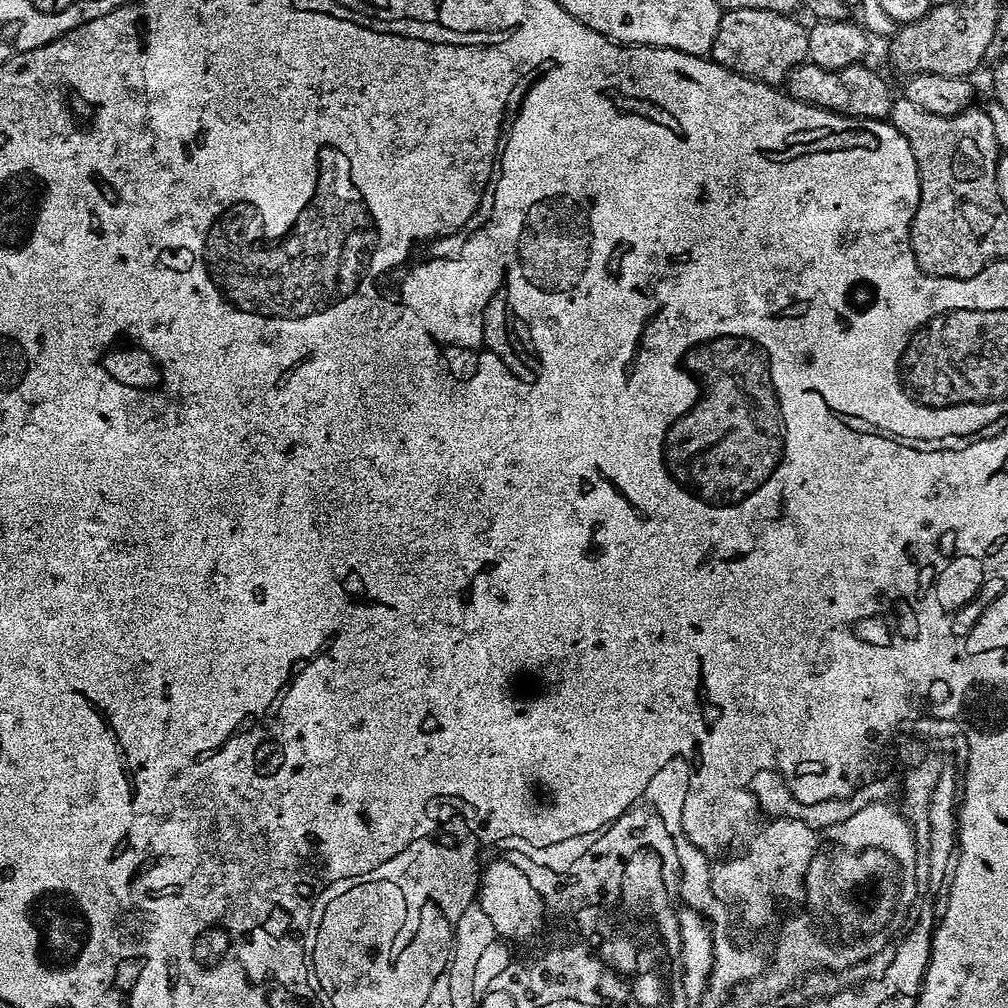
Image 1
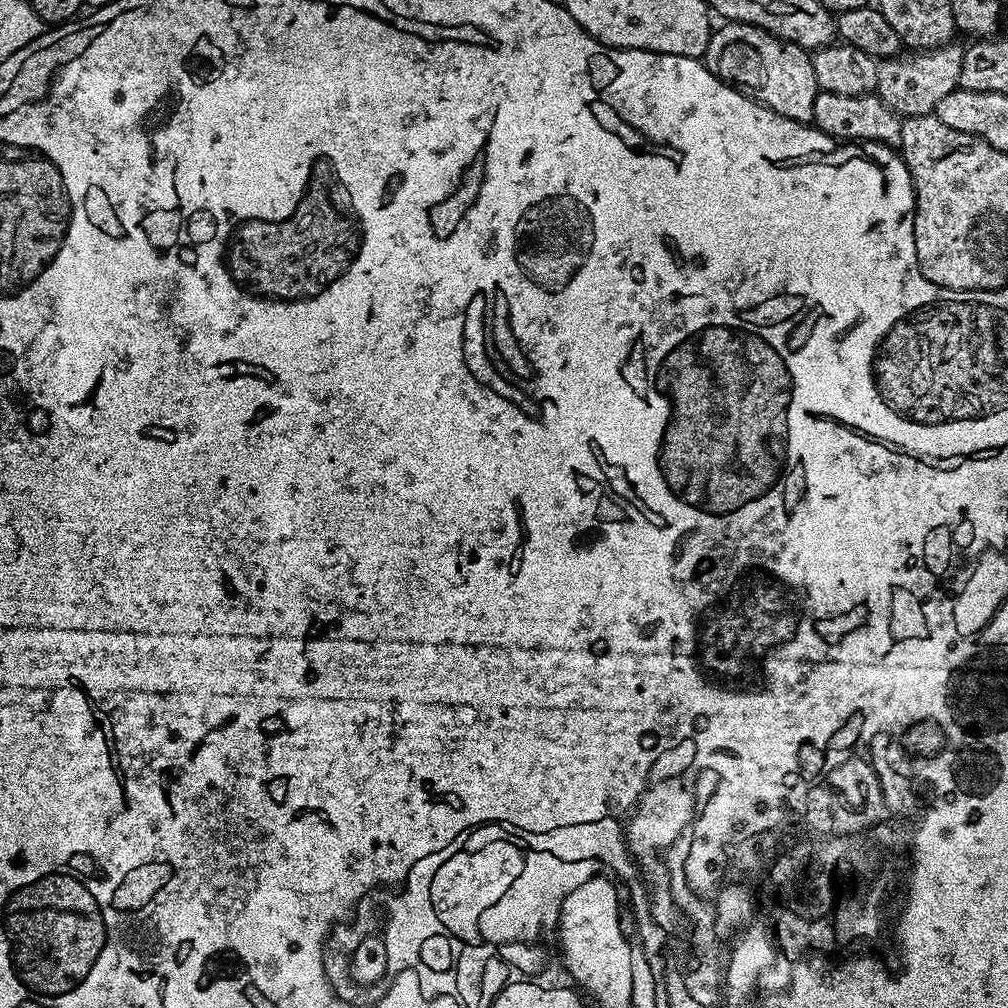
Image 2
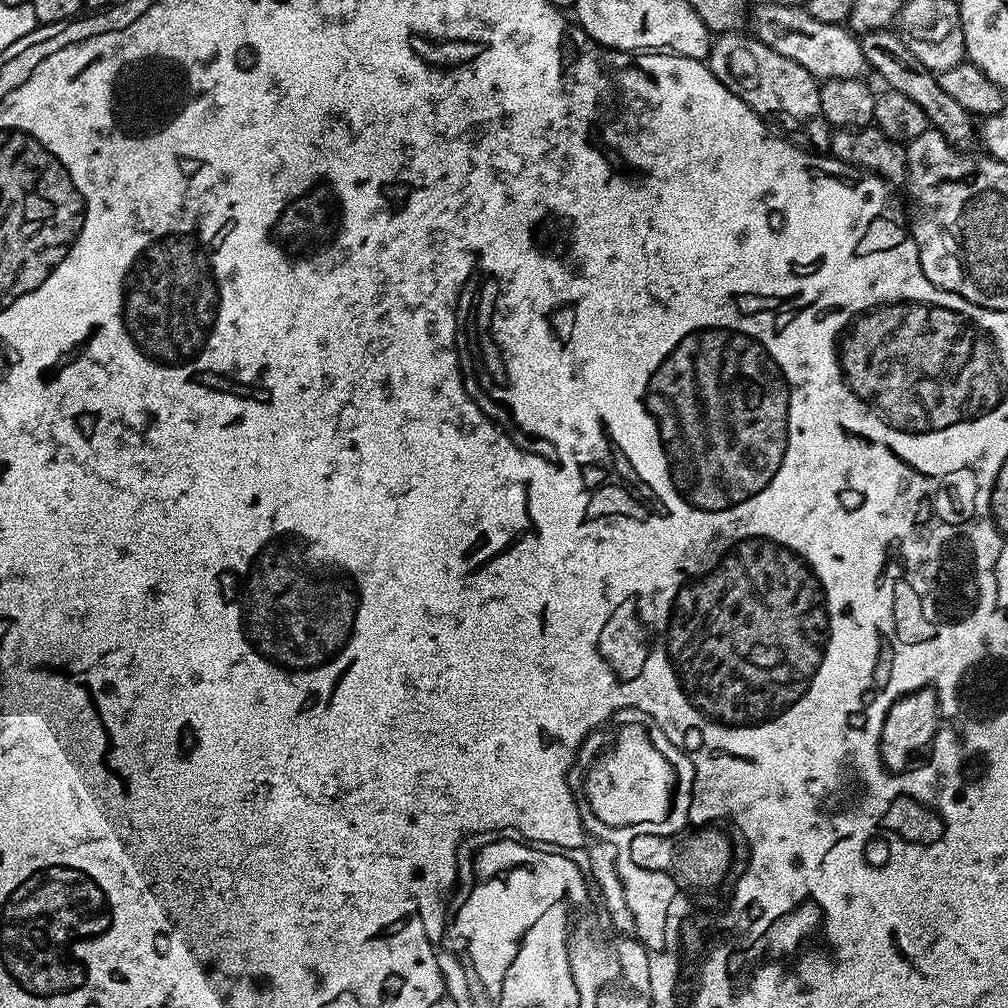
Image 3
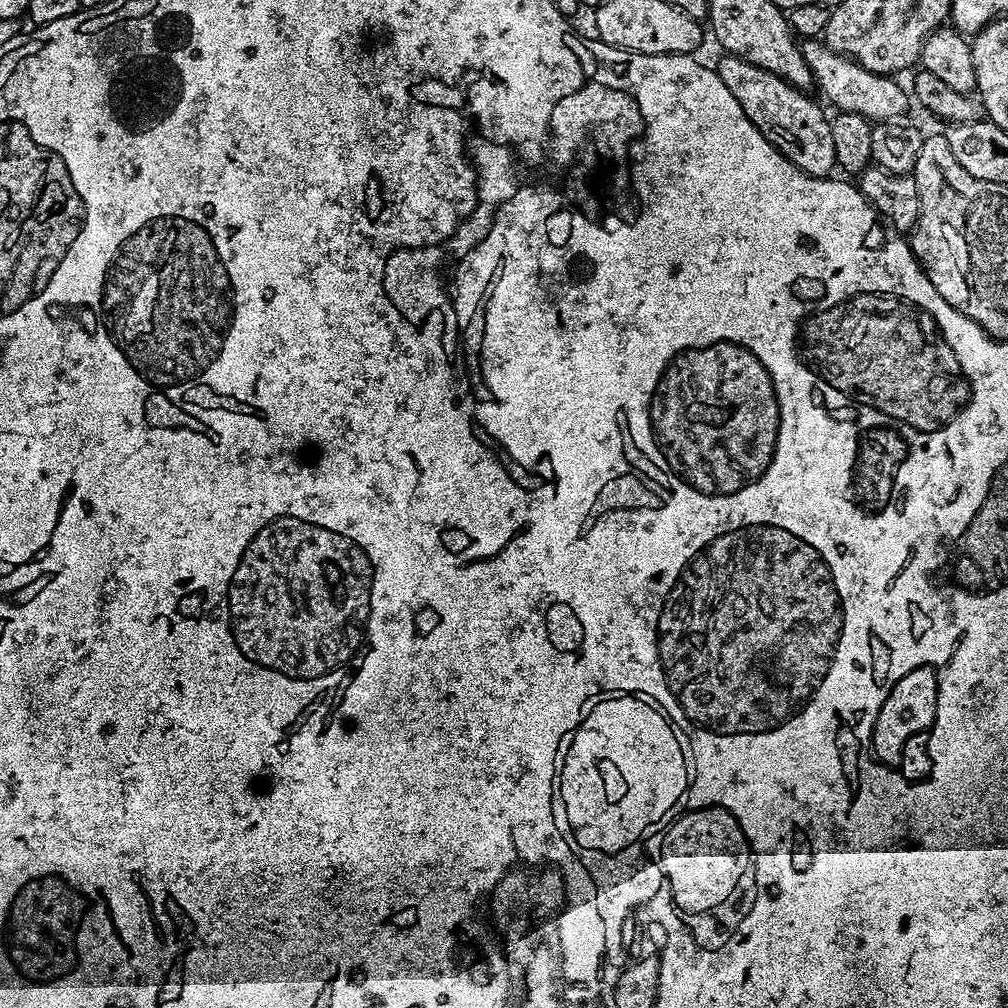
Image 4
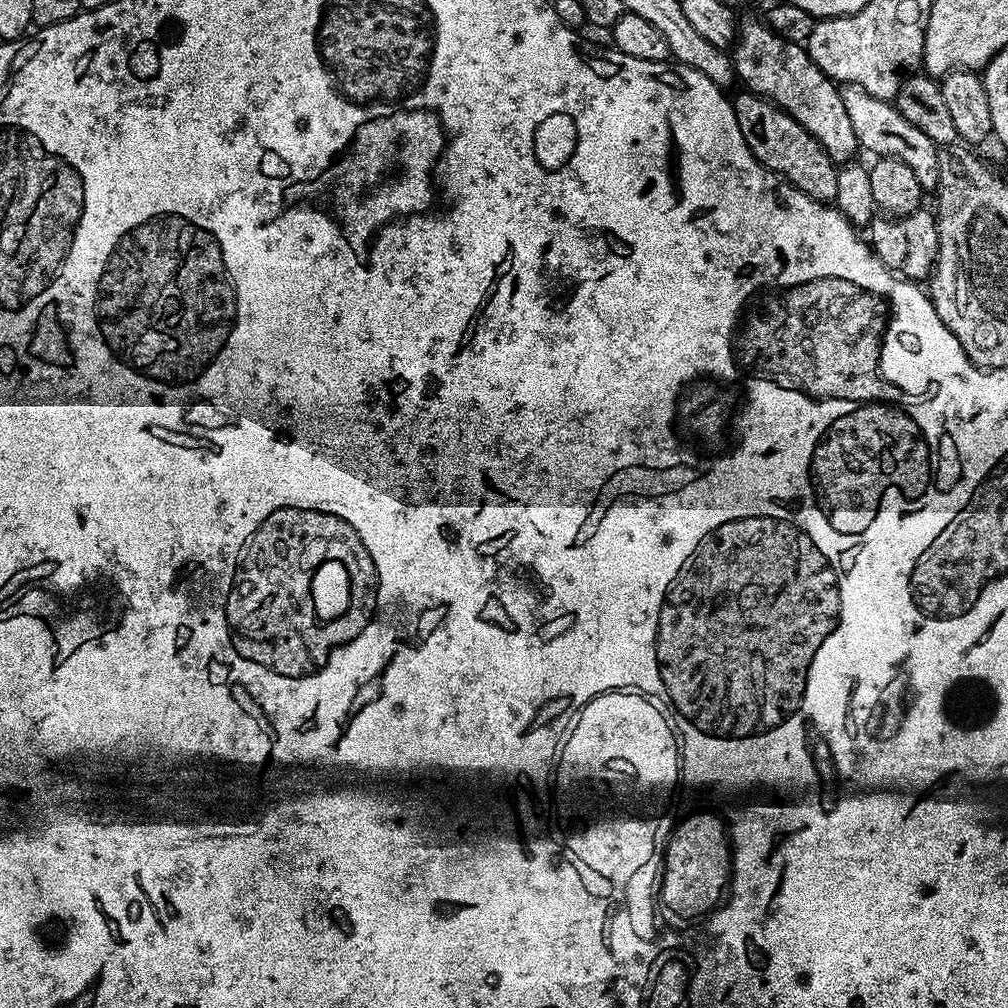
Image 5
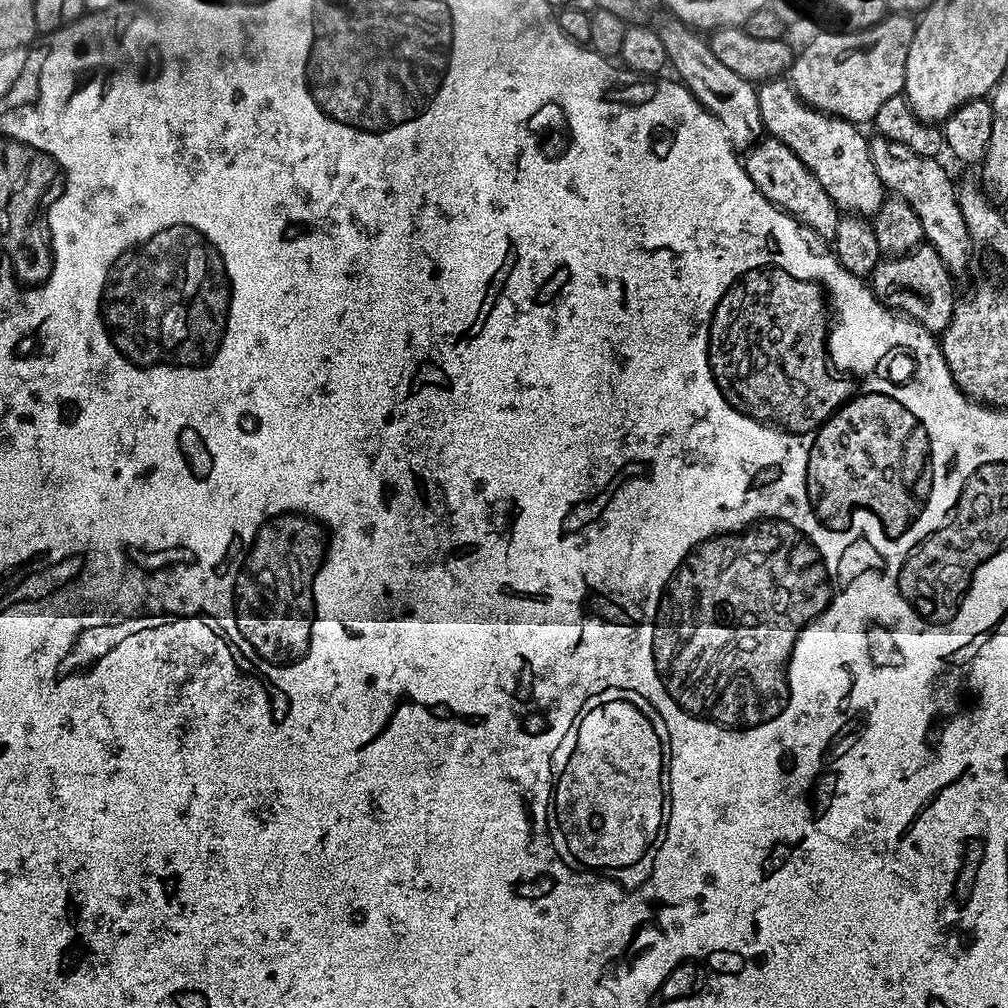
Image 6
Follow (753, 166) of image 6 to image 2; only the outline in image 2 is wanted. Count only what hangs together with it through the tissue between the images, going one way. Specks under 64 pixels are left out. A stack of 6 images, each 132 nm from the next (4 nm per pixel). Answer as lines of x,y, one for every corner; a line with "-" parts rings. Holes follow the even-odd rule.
724,22
721,28
711,33
708,37
708,45
702,57
702,63
708,67
710,74
714,74
726,84
740,89
745,96
765,104
770,110
790,118
794,122
809,123
814,114
814,98
818,91
814,78
814,66
809,49
799,48
785,40
779,40
777,36
771,36
766,30
762,30
753,24
734,24

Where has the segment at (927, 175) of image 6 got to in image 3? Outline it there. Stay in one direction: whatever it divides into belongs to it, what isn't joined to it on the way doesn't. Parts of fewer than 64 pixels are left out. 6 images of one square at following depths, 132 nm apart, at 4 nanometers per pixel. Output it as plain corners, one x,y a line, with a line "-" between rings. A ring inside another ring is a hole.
760,4
756,8
755,5
750,12
750,32
766,46
778,50
778,54
798,62
798,66
805,68
820,82
838,78
854,80
863,77
868,68
859,39
844,24
818,22
804,6

